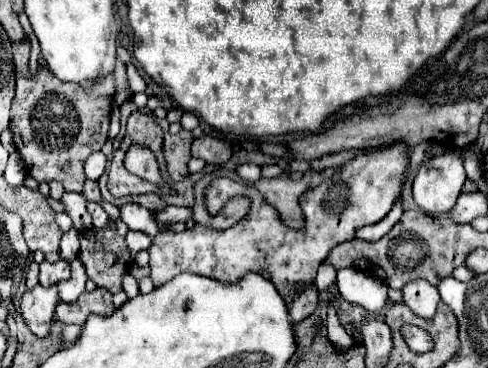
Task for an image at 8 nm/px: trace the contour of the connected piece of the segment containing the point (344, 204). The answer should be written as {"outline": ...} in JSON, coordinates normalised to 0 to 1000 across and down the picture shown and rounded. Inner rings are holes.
{"outline":[[[807,386],[762,413],[734,413],[717,440],[697,451],[680,484],[615,533],[615,565],[627,587],[623,625],[578,614],[570,582],[553,560],[533,554],[533,527],[520,505],[471,484],[443,484],[418,522],[422,571],[443,587],[467,543],[504,533],[512,543],[512,576],[467,625],[439,625],[410,609],[381,620],[369,636],[328,625],[307,668],[311,766],[316,777],[332,777],[369,739],[430,750],[451,766],[484,766],[504,734],[520,734],[541,755],[553,755],[590,821],[607,766],[643,766],[652,723],[672,701],[684,668],[725,652],[738,614],[770,609],[799,576],[824,527],[836,446],[840,402],[832,386]]]}

